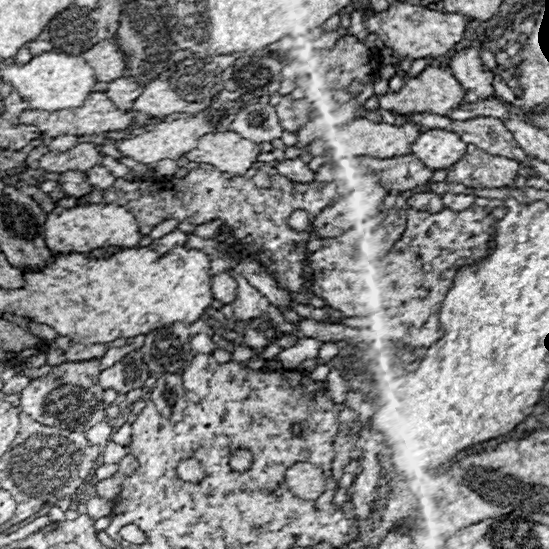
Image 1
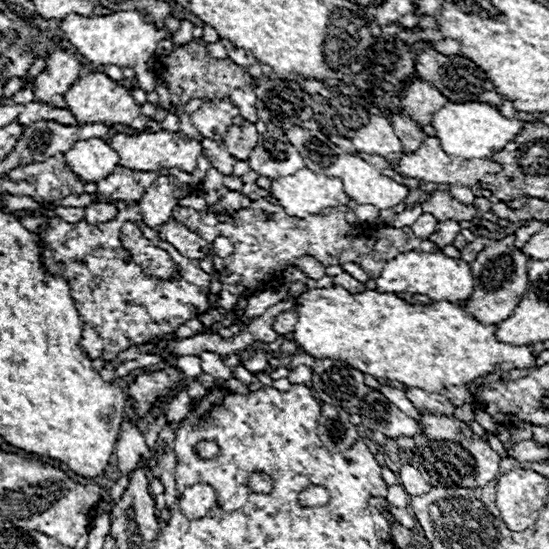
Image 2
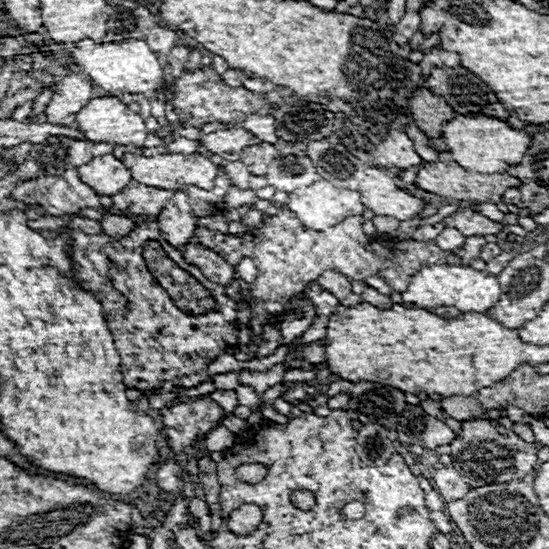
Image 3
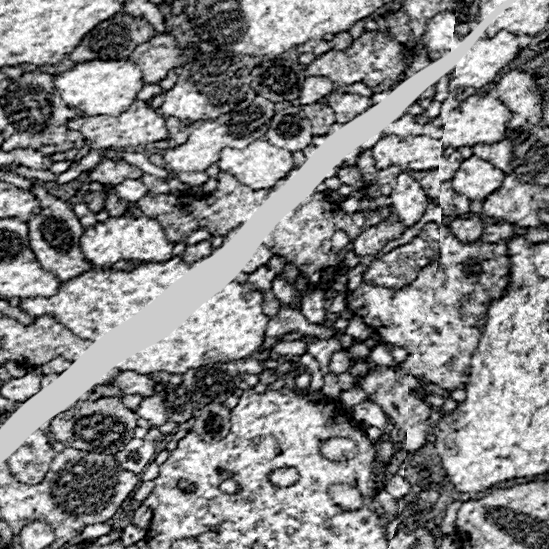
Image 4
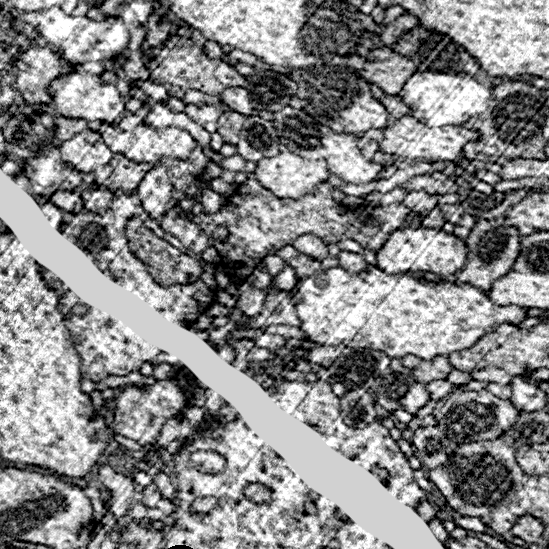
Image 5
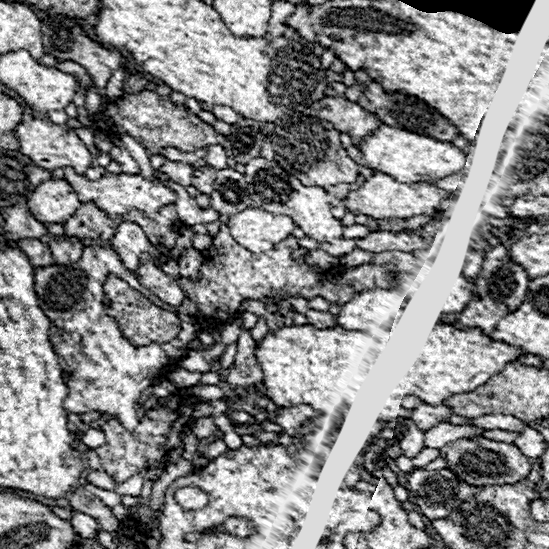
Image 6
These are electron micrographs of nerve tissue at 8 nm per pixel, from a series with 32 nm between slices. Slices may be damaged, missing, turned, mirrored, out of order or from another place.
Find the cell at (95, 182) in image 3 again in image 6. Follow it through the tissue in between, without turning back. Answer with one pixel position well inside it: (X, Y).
(53, 202)

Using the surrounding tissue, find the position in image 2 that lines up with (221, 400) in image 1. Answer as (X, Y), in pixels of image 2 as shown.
(281, 426)

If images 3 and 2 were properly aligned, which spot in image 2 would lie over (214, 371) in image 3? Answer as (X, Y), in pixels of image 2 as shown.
(181, 336)

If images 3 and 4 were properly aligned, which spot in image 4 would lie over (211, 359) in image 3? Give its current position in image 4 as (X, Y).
(375, 327)

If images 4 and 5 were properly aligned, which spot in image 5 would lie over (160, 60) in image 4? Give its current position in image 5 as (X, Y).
(387, 74)

